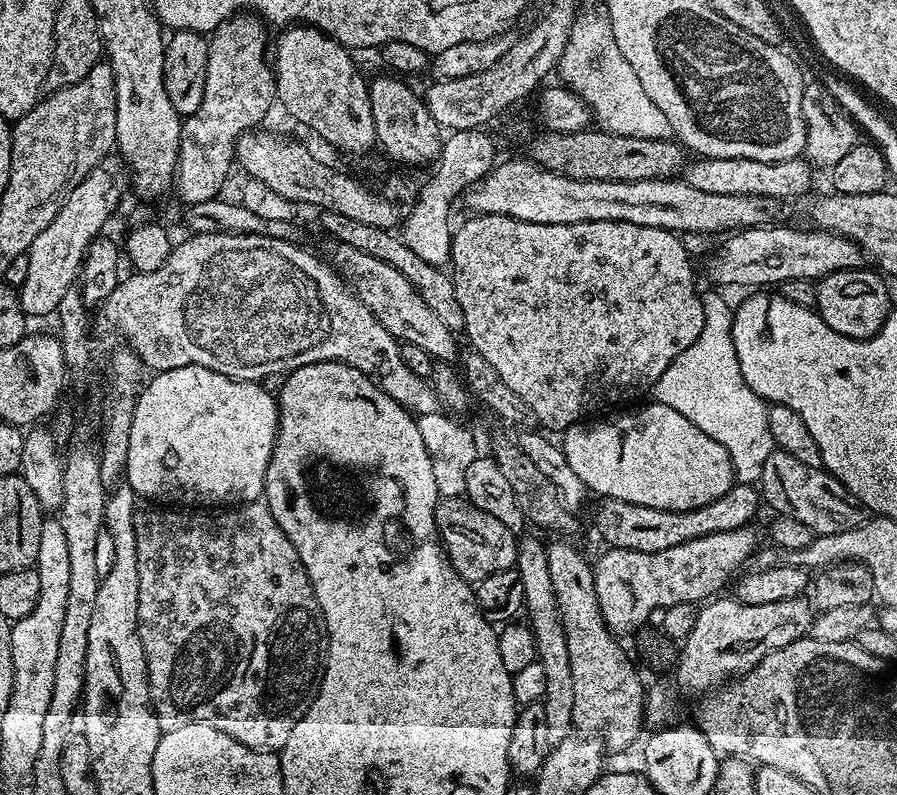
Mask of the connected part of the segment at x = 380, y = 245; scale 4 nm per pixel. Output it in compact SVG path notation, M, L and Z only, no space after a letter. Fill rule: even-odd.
M327 210L321 211L319 216L321 226L333 236L331 238L333 241L354 246L354 250L362 250L362 254L370 254L374 258L394 266L394 270L398 270L398 274L404 275L410 282L410 286L414 286L414 290L418 290L418 294L422 294L422 302L426 302L426 306L430 306L430 310L434 310L434 315L453 334L463 333L462 306L458 306L458 296L454 294L451 275L441 265L431 264L423 258L418 258L418 254L414 254L414 250L410 250L410 246L406 246L406 242L400 239L395 231L375 228L366 222L354 222L354 218L346 218L346 214Z

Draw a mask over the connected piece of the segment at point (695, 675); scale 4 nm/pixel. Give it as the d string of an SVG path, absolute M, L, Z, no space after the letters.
M804 596L762 606L746 606L734 598L716 599L720 598L709 599L697 611L694 630L690 630L690 638L682 642L681 648L684 649L681 652L679 649L674 664L677 682L692 692L704 694L713 686L723 685L742 676L758 662L762 662L766 654L790 646L790 642L803 640L809 635L814 609Z

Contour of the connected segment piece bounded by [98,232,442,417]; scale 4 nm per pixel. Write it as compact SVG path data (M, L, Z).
M249 232L192 234L187 238L173 247L170 258L158 270L125 275L114 294L98 305L101 326L121 336L145 369L158 373L193 364L226 374L231 380L260 382L263 376L279 377L307 364L337 360L369 376L417 417L441 411L436 391L425 377L406 366L397 340L335 271L311 256L306 247Z

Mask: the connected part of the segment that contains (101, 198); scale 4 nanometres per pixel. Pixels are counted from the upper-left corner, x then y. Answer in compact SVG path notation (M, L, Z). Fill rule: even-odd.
M119 155L107 156L66 198L64 205L54 214L54 222L34 238L26 253L30 267L26 270L26 282L18 289L20 305L25 317L51 317L59 306L66 290L77 283L84 254L94 237L105 231L104 223L120 204L126 188L126 165Z

